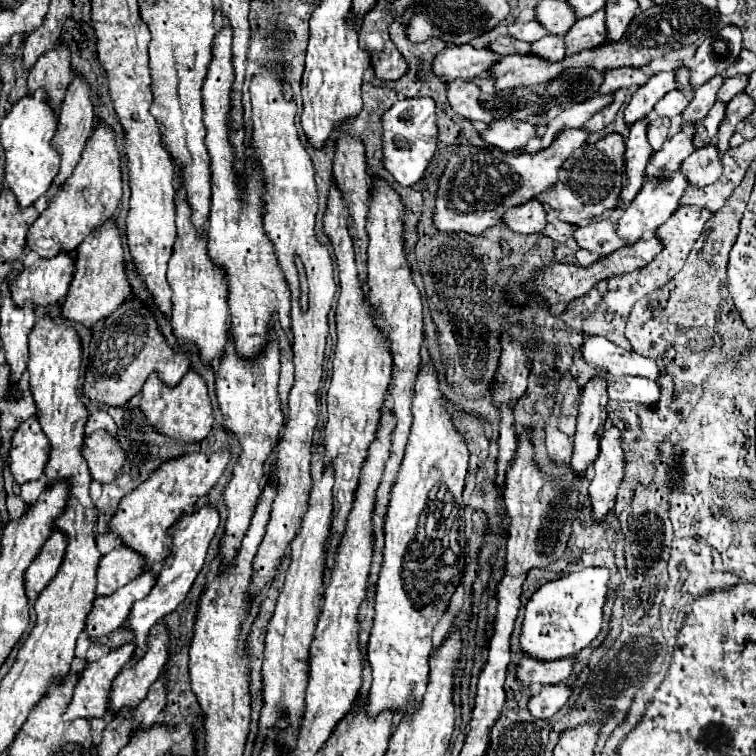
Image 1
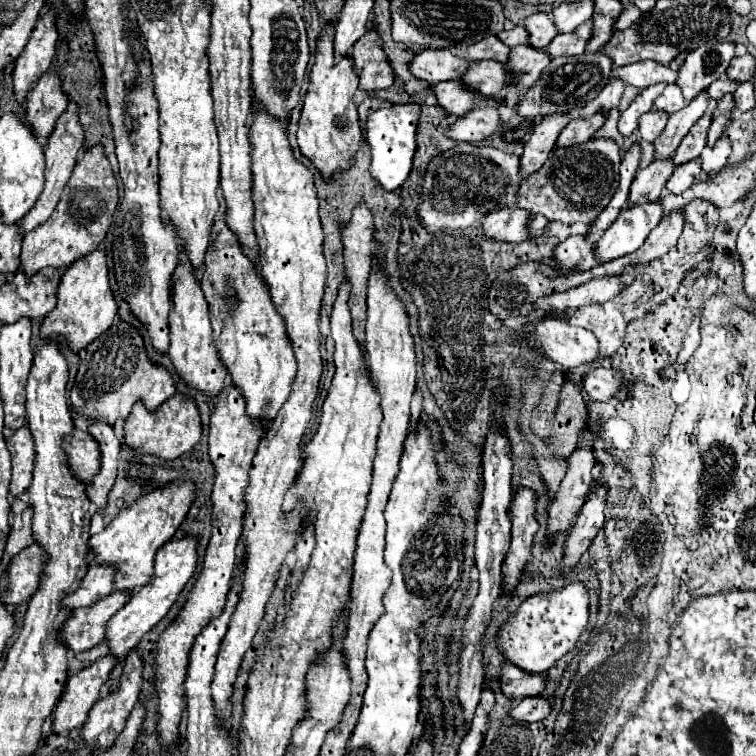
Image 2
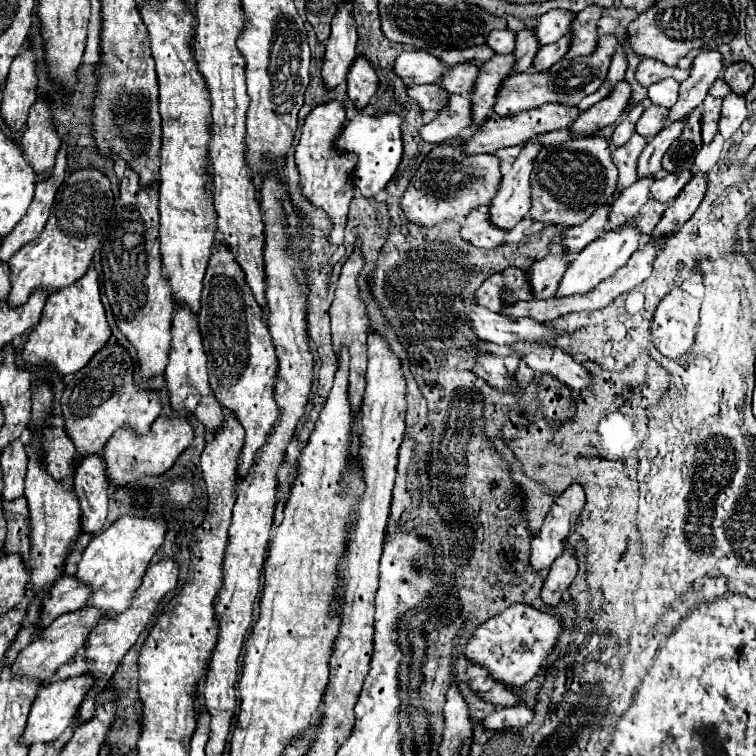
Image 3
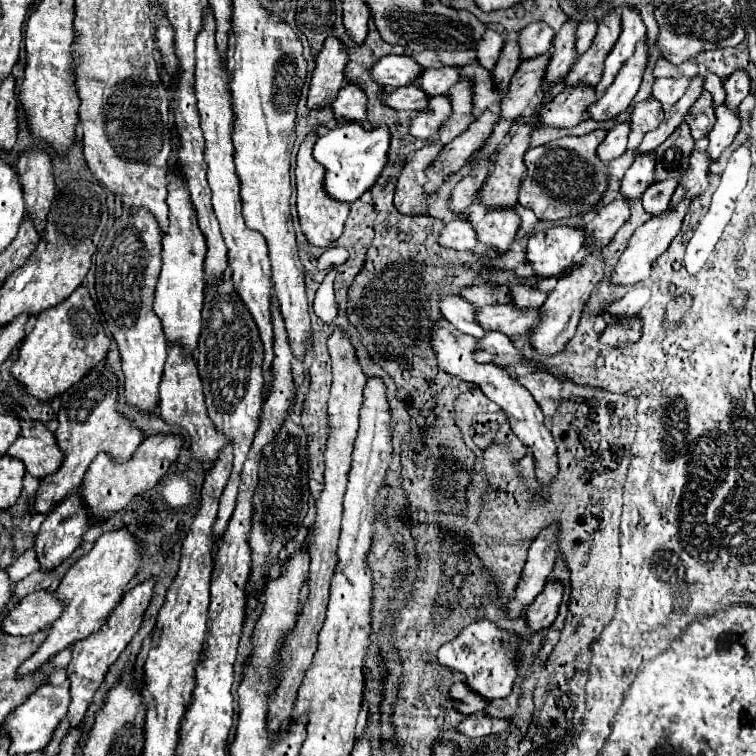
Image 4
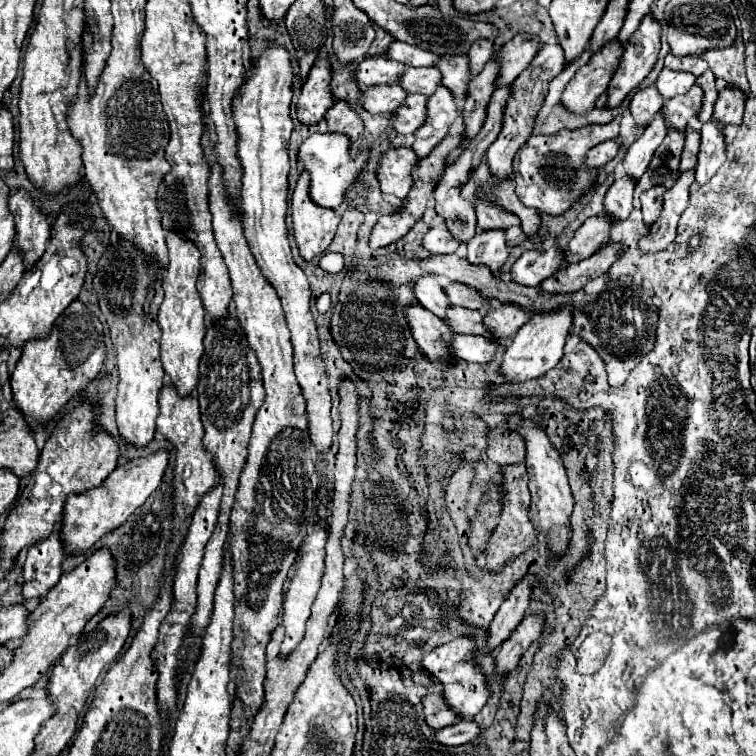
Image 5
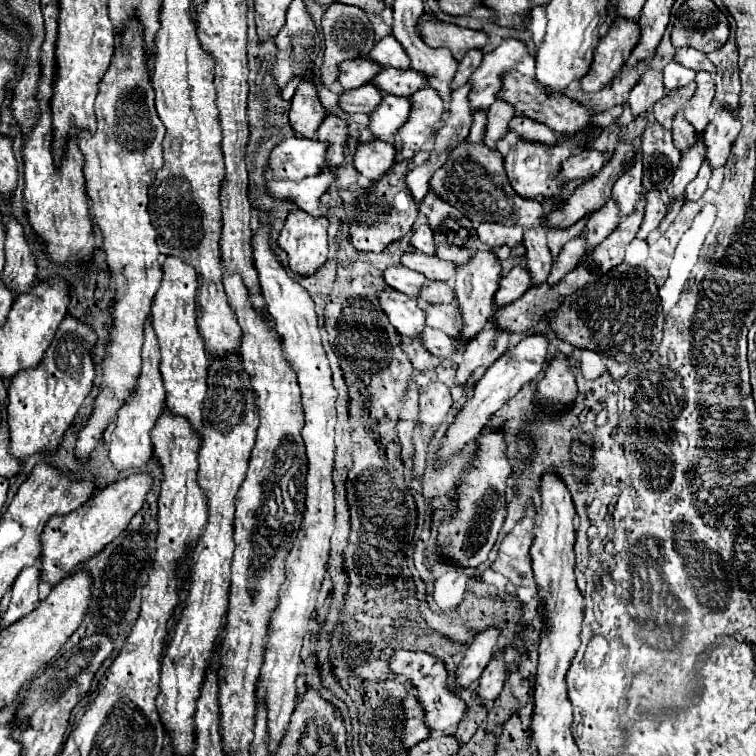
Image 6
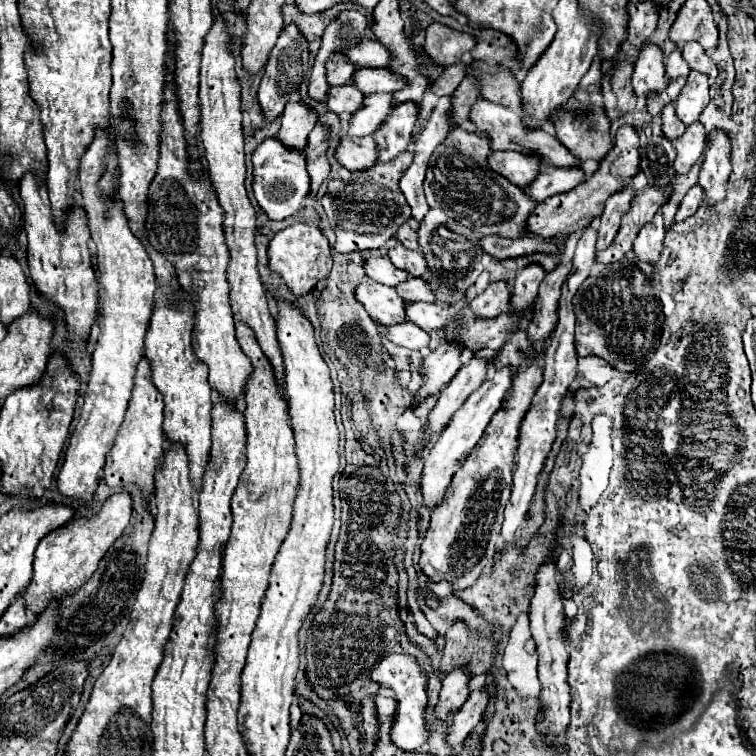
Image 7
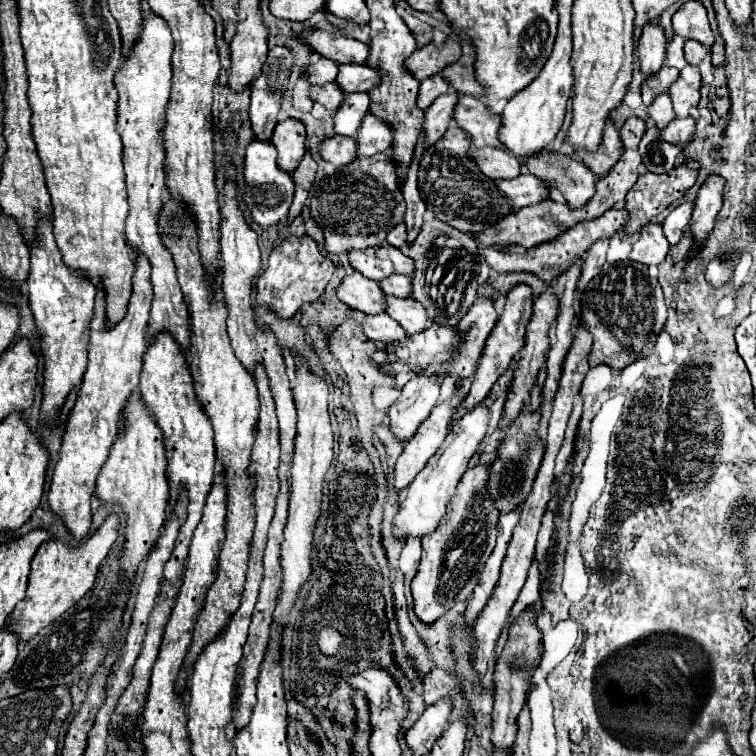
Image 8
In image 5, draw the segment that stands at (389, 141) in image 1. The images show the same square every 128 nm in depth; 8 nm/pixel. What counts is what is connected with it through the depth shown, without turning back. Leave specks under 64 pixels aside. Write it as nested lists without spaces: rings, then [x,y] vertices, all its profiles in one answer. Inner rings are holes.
[[[316,132],[308,136],[298,148],[298,160],[302,162],[302,170],[310,174],[310,198],[314,198],[314,204],[322,208],[338,208],[344,200],[346,190],[364,168],[366,158],[368,158],[366,152],[362,154],[350,152],[350,140],[346,140],[344,134],[336,134],[336,132],[318,134]]]

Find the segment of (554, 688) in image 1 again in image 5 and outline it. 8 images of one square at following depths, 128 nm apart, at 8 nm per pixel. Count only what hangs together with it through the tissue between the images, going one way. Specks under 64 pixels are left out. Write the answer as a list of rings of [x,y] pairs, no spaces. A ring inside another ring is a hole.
[[[462,720],[462,722],[454,722],[442,730],[436,732],[434,736],[434,742],[438,742],[440,746],[460,746],[460,744],[466,744],[470,740],[474,740],[474,736],[480,734],[480,726],[470,722],[470,720]]]

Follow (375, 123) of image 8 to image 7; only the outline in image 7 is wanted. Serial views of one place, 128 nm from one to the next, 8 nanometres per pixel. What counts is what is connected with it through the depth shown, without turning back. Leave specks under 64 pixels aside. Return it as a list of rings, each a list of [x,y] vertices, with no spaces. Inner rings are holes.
[[[412,102],[400,104],[386,118],[386,124],[374,132],[374,140],[378,144],[378,160],[392,160],[410,144],[410,132],[416,124],[418,106]]]

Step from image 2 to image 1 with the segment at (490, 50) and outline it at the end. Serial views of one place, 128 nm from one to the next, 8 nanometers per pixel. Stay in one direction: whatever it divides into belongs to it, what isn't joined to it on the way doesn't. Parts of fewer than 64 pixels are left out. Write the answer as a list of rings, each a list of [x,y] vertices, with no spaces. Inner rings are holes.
[[[502,34],[502,36],[498,36],[496,40],[492,40],[492,42],[488,44],[488,48],[492,48],[492,52],[498,54],[498,56],[508,56],[508,54],[528,54],[528,52],[530,52],[530,44],[528,44],[528,42],[514,40],[514,38],[508,36],[508,34]]]

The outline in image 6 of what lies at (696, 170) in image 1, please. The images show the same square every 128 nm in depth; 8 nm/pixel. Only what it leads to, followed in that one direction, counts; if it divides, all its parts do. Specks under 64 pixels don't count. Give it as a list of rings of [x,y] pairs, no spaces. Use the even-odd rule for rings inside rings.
[[[652,190],[646,196],[646,212],[644,212],[644,222],[636,234],[638,240],[648,240],[648,234],[660,226],[660,222],[666,216],[666,204],[660,200],[658,190]]]

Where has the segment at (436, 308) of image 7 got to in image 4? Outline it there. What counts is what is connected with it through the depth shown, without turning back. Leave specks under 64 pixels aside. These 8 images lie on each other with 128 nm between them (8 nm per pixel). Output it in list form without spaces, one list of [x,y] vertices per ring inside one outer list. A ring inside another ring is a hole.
[[[512,304],[476,308],[478,324],[486,330],[496,330],[506,336],[528,334],[538,324],[538,310],[516,310]]]

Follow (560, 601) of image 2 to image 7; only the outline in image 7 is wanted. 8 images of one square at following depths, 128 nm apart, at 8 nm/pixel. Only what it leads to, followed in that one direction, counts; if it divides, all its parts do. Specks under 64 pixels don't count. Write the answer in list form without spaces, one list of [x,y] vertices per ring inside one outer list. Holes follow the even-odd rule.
[[[388,654],[376,670],[372,670],[370,680],[386,686],[394,692],[394,698],[398,702],[396,706],[396,714],[394,714],[394,726],[390,728],[390,742],[402,750],[402,752],[420,752],[420,746],[426,744],[428,738],[428,730],[426,730],[426,722],[424,722],[424,708],[426,708],[426,684],[428,678],[426,674],[420,670],[420,666],[416,664],[414,658],[410,656],[402,656],[402,654]]]

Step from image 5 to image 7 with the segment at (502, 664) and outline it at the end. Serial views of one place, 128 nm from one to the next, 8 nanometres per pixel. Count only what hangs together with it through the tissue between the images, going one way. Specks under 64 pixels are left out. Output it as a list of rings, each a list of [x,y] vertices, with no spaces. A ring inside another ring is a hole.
[[[484,688],[470,692],[468,700],[464,702],[464,706],[454,714],[452,724],[448,726],[448,736],[446,736],[446,744],[452,748],[458,748],[464,744],[466,736],[476,728],[476,724],[482,720],[482,712],[486,708],[488,702],[488,694]]]

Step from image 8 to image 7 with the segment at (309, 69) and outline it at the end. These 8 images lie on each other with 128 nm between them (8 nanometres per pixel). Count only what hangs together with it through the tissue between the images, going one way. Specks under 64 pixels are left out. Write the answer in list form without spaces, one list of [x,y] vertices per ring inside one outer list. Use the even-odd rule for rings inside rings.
[[[336,52],[326,62],[326,80],[328,80],[330,86],[348,84],[350,78],[352,78],[352,74],[354,74],[354,70],[356,70],[356,66],[350,64],[350,60],[346,56],[342,56],[340,52]]]

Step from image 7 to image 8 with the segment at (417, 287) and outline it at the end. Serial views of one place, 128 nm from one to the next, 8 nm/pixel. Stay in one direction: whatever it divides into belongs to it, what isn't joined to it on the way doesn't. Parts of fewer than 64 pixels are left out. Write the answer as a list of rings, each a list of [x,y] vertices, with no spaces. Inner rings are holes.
[[[394,274],[394,276],[388,276],[386,280],[380,280],[380,288],[384,294],[392,294],[396,298],[408,298],[412,290],[412,280],[410,276]]]

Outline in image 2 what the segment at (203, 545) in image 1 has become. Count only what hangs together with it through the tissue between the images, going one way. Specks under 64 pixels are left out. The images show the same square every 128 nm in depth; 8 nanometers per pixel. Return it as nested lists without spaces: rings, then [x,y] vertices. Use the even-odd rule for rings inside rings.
[[[184,536],[184,538],[174,538],[170,542],[166,542],[158,552],[156,552],[156,560],[154,560],[154,572],[148,580],[148,584],[136,592],[134,596],[130,596],[130,600],[124,604],[124,608],[120,608],[106,624],[106,638],[104,642],[110,648],[110,654],[118,658],[118,662],[122,662],[128,652],[140,642],[140,638],[152,628],[156,626],[166,612],[172,608],[172,604],[176,602],[178,594],[182,592],[184,584],[188,582],[188,578],[194,574],[196,568],[196,544],[198,540],[192,536]]]

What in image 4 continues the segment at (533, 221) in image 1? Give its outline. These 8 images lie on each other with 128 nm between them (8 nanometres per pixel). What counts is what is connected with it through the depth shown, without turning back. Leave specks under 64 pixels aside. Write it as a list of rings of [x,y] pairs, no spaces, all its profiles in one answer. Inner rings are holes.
[[[450,220],[442,228],[442,232],[438,236],[438,244],[444,246],[444,248],[452,248],[452,250],[474,252],[478,240],[476,240],[476,234],[474,234],[474,228],[472,228],[470,222]]]

